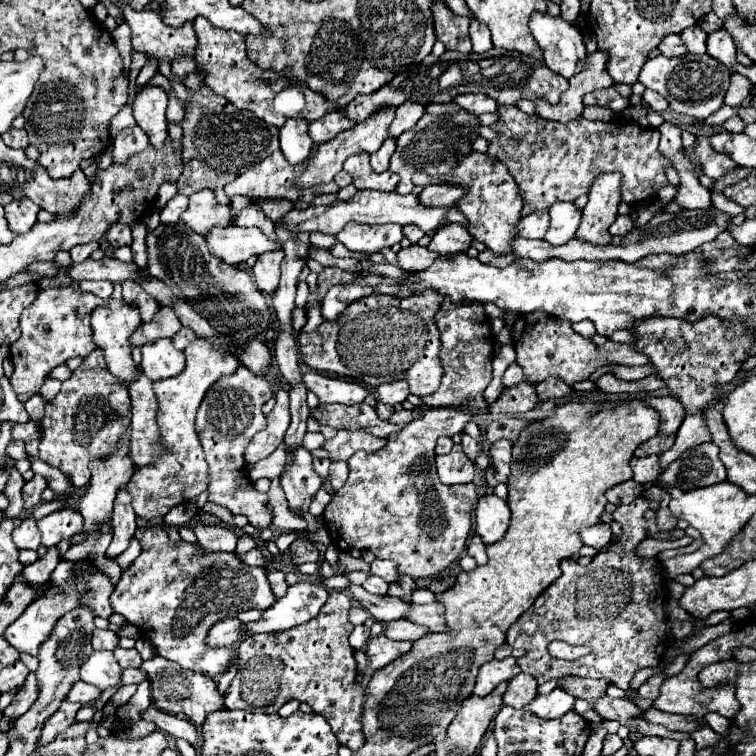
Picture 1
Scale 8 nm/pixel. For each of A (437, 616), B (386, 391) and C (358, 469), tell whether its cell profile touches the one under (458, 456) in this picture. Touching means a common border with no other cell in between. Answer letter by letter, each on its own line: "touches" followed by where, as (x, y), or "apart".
A: apart
B: apart
C: touches (441, 481)

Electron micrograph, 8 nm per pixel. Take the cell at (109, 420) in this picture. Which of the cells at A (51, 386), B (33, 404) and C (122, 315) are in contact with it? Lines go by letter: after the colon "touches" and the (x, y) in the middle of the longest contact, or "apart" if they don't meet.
A: touches (56, 394)
B: touches (43, 413)
C: touches (109, 369)

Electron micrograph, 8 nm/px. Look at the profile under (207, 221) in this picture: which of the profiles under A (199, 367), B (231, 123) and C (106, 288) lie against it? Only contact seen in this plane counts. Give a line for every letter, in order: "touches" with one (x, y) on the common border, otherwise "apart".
A: apart
B: touches (201, 189)
C: apart

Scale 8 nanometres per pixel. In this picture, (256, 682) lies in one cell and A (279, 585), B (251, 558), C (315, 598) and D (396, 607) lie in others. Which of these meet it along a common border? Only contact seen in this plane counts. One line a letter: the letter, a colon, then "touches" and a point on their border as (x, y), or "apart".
A: apart
B: apart
C: touches (291, 627)
D: touches (350, 597)

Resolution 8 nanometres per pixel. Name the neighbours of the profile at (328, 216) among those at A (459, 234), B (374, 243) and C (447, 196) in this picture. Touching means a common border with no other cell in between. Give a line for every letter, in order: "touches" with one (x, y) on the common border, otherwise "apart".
A: touches (439, 227)
B: touches (369, 224)
C: touches (429, 207)

